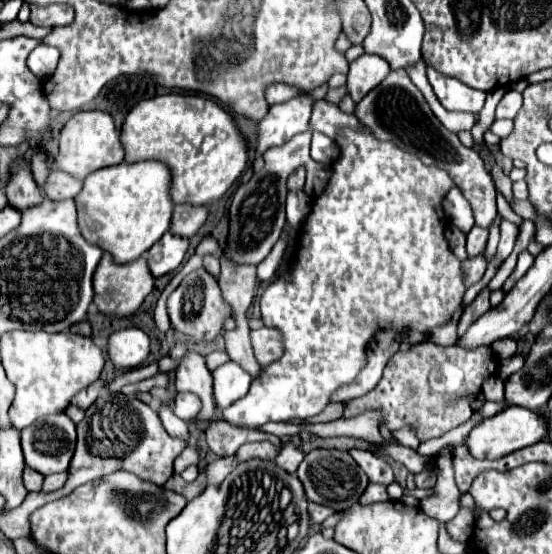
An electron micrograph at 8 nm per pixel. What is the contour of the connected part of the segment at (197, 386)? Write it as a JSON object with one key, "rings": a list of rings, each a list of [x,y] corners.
{"rings":[[[188,351],[176,369],[176,389],[182,393],[194,393],[202,401],[202,409],[196,419],[210,421],[214,415],[214,397],[212,397],[212,373],[208,371],[204,357],[200,353]]]}

